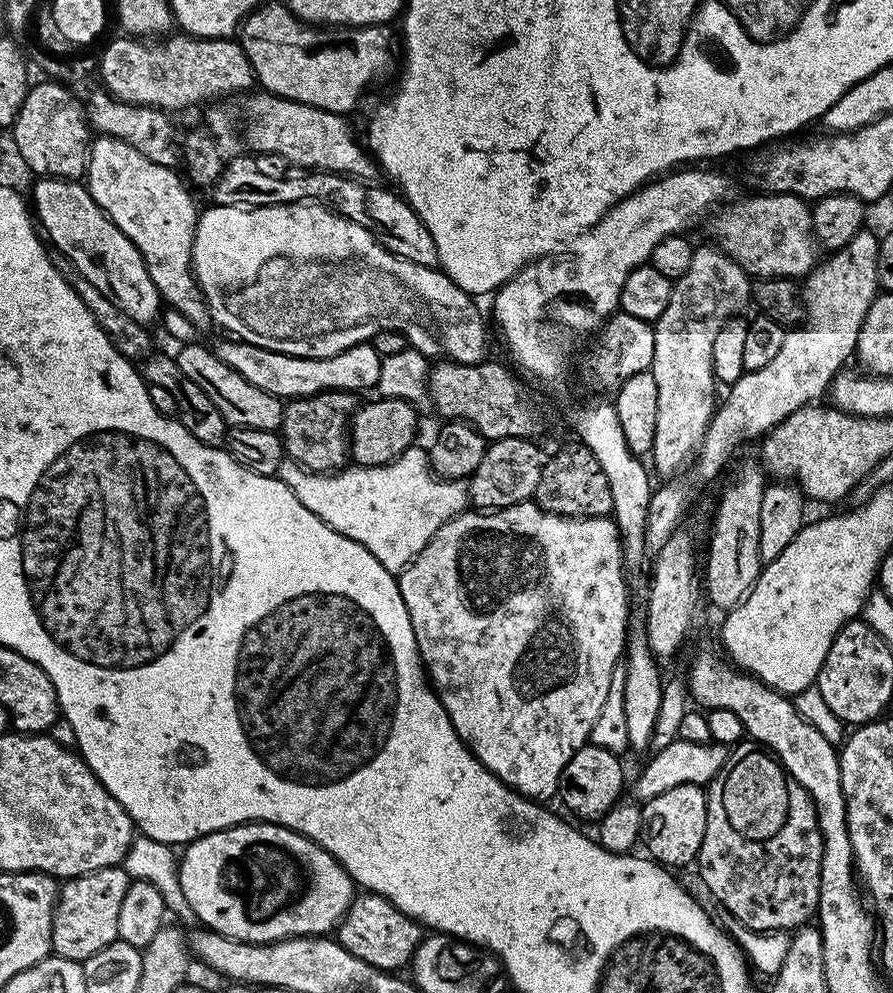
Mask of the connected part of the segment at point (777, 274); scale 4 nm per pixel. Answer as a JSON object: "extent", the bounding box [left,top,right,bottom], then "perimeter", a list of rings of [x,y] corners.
{"extent":[711,194,818,278],"perimeter":[[[752,194],[745,200],[733,199],[711,213],[713,241],[718,242],[731,260],[738,262],[742,270],[752,278],[804,278],[818,263],[818,245],[812,229],[812,210],[798,196],[783,194]]]}

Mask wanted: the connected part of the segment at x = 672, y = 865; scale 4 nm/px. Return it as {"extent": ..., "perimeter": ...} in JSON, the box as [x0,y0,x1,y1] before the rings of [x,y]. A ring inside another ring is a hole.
{"extent":[640,784,708,869],"perimeter":[[[699,784],[674,786],[654,798],[643,801],[641,807],[640,835],[642,844],[648,847],[647,855],[669,869],[684,868],[700,854],[702,838],[706,834],[708,798]]]}

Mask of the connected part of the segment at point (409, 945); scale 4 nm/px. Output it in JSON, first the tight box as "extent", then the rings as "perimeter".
{"extent":[335,890,422,974],"perimeter":[[[371,890],[353,895],[352,904],[346,910],[346,914],[339,917],[336,930],[335,939],[354,958],[361,959],[370,967],[379,968],[391,974],[400,970],[396,968],[407,969],[411,965],[412,955],[422,942],[421,925],[408,917],[405,912],[396,909],[386,897],[379,896]]]}

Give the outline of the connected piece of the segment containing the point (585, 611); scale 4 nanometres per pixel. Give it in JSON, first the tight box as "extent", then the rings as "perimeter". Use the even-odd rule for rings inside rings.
{"extent":[398,502,628,802],"perimeter":[[[534,502],[515,504],[495,510],[465,510],[448,520],[423,550],[399,573],[398,583],[402,602],[410,614],[416,645],[424,671],[442,706],[460,735],[465,748],[479,760],[486,771],[495,774],[501,782],[520,795],[536,802],[548,802],[556,796],[566,762],[570,762],[577,748],[589,743],[594,726],[600,723],[602,706],[606,706],[610,686],[618,676],[618,665],[624,655],[628,636],[628,580],[624,567],[624,551],[620,546],[620,529],[615,519],[607,516],[555,516],[544,512]]]}

